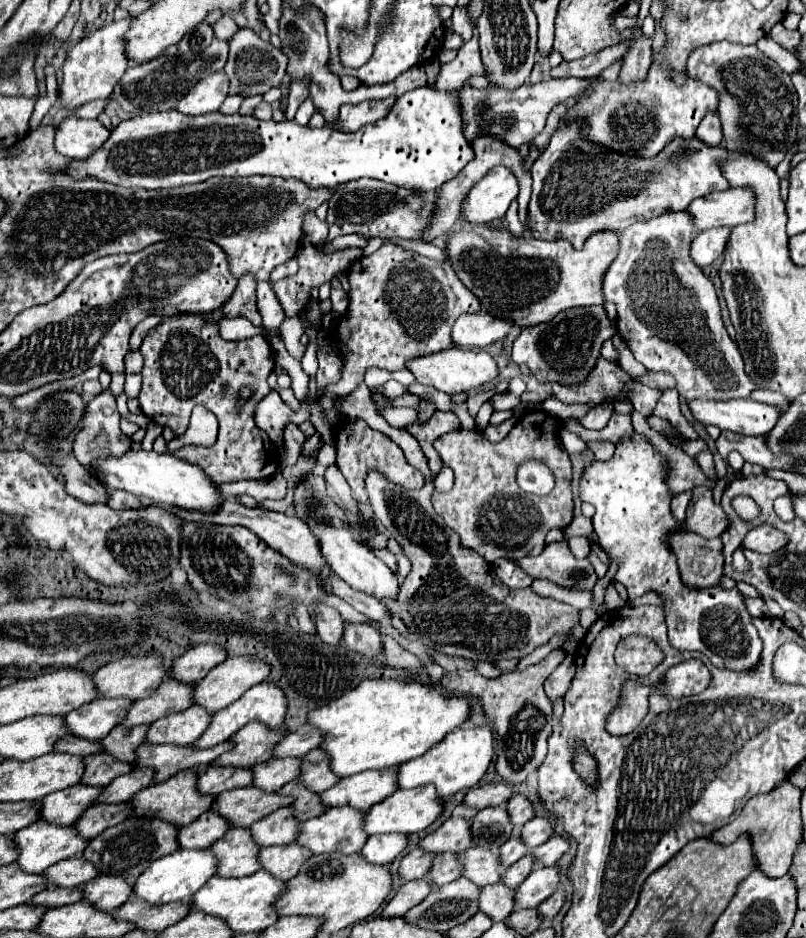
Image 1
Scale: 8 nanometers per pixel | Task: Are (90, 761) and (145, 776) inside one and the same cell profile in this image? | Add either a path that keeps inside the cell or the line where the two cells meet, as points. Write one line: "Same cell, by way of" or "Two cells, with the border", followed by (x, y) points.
Two cells, with the border (102, 788), (106, 787), (109, 783), (111, 783), (113, 779), (119, 777), (119, 775), (126, 775), (127, 773), (130, 773), (134, 768)

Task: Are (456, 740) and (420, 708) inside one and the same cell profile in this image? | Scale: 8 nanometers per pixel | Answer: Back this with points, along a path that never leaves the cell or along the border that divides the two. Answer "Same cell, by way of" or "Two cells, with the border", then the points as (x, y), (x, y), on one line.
Two cells, with the border (395, 769), (400, 764), (419, 758), (453, 731)

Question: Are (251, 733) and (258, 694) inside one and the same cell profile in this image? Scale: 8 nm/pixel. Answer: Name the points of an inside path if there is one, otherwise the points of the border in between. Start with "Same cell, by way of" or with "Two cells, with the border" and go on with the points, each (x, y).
Two cells, with the border (228, 742), (247, 723), (259, 722), (269, 729), (282, 728)

